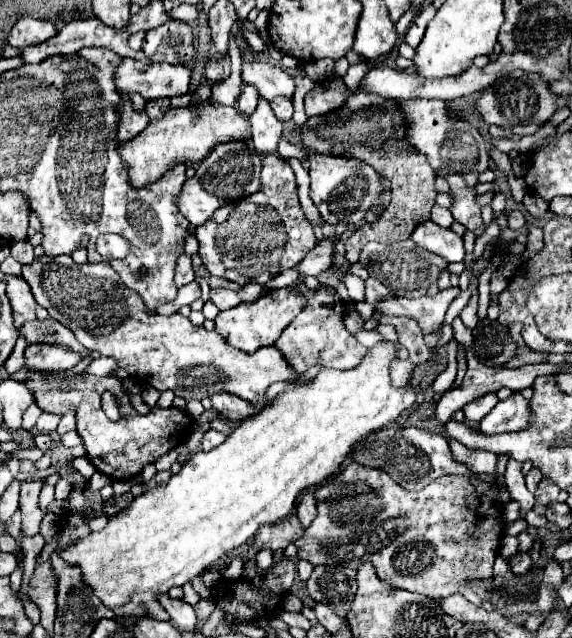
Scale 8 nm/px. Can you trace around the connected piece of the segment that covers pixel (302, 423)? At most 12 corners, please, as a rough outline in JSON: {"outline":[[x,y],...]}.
{"outline":[[395,341],[321,369],[61,553],[119,617],[415,403]]}

